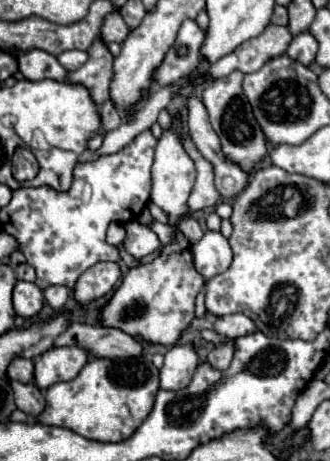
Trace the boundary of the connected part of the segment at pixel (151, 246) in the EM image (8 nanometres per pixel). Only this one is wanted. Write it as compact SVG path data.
M139 221L125 223L125 231L127 231L127 237L123 241L123 247L139 261L147 255L153 255L161 247L161 241L157 243L157 235L149 227L141 225Z

